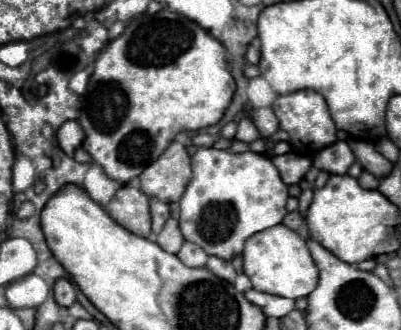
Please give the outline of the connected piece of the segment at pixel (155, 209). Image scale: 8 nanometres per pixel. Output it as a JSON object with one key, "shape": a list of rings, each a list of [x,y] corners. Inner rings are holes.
{"shape":[[[149,198],[151,202],[151,220],[153,220],[153,234],[159,234],[163,224],[167,222],[169,218],[169,204],[167,202],[161,202],[157,198]]]}

